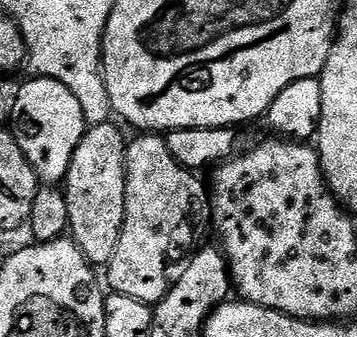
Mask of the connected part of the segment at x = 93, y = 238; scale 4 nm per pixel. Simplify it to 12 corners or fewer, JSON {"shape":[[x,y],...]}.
{"shape":[[88,128],[67,180],[70,240],[110,265],[125,223],[129,141]]}

